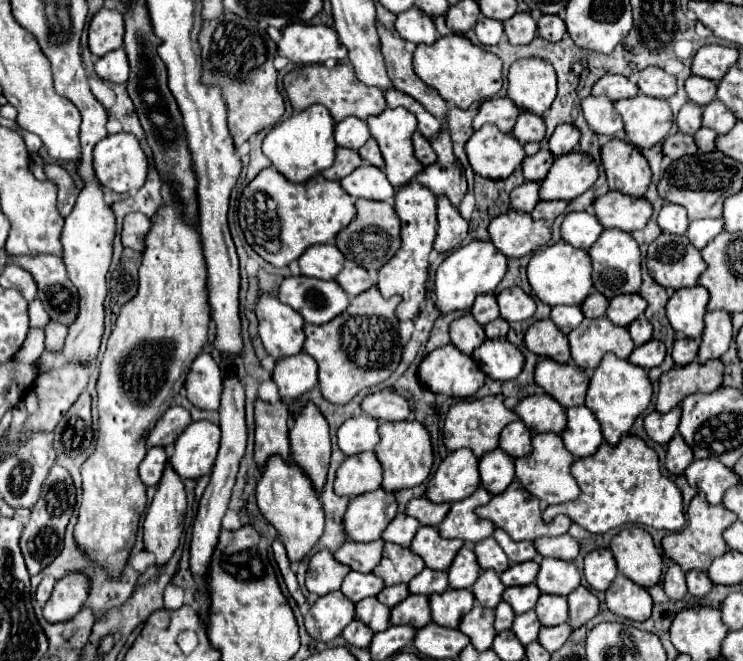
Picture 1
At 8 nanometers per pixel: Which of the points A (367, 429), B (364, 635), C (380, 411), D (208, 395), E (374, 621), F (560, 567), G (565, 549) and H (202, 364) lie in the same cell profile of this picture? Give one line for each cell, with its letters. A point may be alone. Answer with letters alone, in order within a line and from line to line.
A
B
C
D H
E
F
G

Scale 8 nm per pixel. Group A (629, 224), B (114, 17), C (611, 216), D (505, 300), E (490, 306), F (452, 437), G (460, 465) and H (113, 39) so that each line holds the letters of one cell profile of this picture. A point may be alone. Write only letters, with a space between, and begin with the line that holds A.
A C
B H
D
E
F
G

